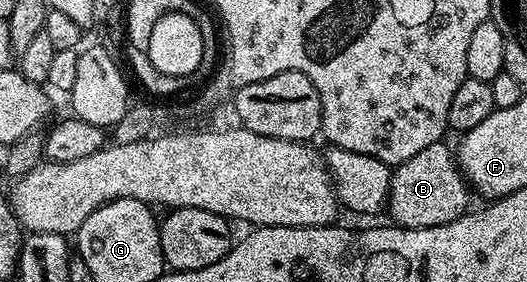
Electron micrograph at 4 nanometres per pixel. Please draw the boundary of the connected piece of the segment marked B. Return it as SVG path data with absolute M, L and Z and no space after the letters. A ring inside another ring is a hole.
M441 142L426 146L406 162L395 165L389 184L386 212L392 215L391 223L402 228L429 228L454 222L469 211L474 197L473 189L456 162L453 149Z

